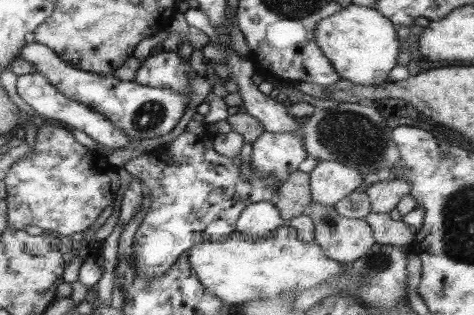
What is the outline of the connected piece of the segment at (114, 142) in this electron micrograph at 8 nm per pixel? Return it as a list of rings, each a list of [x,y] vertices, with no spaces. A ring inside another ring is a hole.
[[[31,73],[18,76],[16,88],[20,98],[26,104],[29,104],[32,110],[36,110],[39,115],[46,116],[53,122],[60,123],[62,127],[70,130],[82,130],[97,143],[104,144],[104,146],[111,150],[126,148],[126,146],[132,144],[132,139],[122,132],[122,129],[118,129],[112,121],[108,121],[108,117],[98,113],[98,111],[94,111],[94,108],[86,105],[86,103],[80,103],[65,97],[42,74]]]

